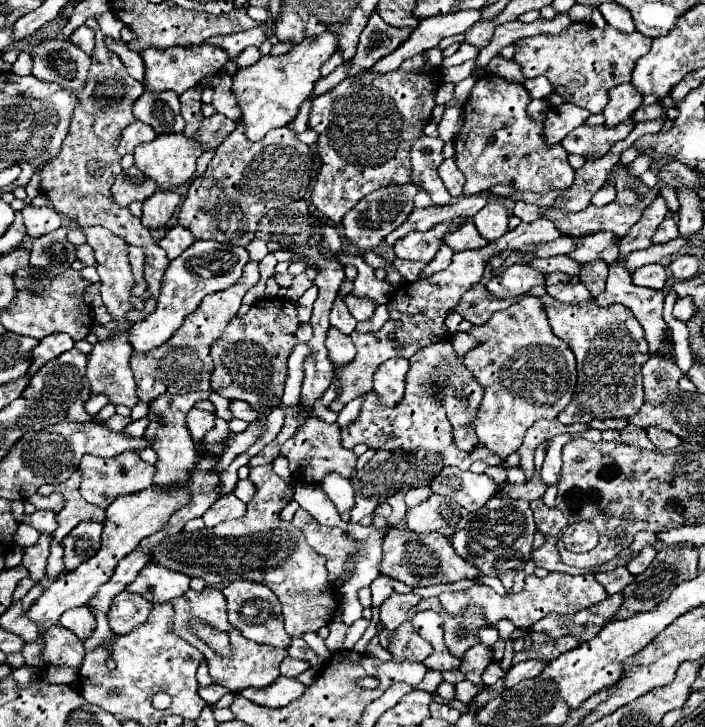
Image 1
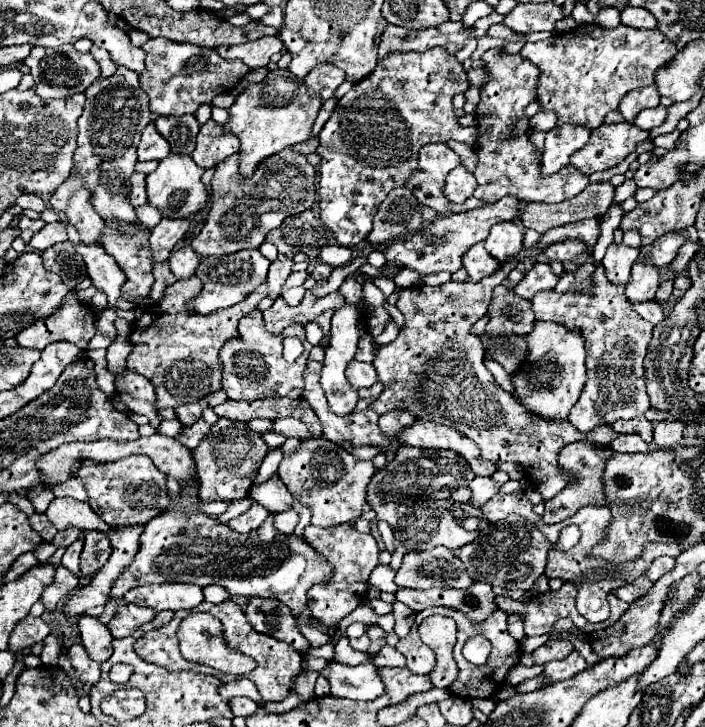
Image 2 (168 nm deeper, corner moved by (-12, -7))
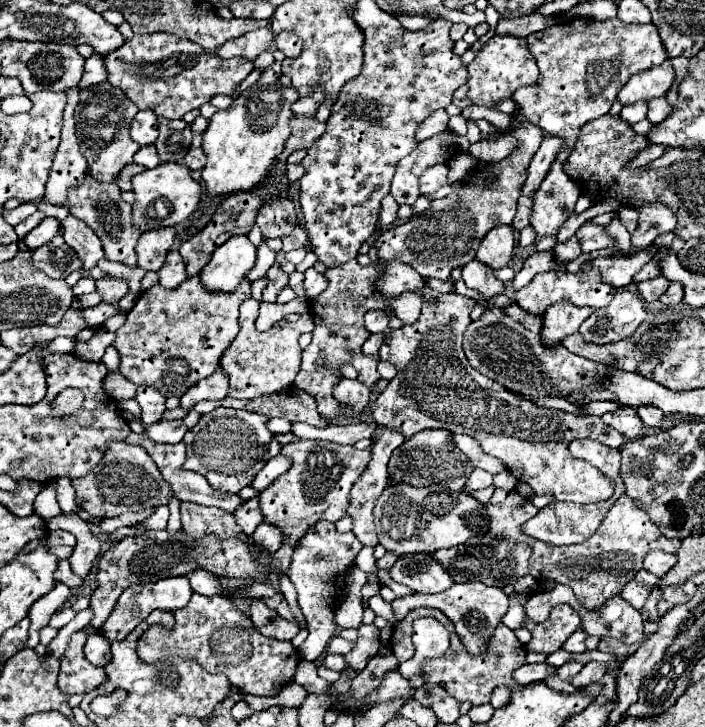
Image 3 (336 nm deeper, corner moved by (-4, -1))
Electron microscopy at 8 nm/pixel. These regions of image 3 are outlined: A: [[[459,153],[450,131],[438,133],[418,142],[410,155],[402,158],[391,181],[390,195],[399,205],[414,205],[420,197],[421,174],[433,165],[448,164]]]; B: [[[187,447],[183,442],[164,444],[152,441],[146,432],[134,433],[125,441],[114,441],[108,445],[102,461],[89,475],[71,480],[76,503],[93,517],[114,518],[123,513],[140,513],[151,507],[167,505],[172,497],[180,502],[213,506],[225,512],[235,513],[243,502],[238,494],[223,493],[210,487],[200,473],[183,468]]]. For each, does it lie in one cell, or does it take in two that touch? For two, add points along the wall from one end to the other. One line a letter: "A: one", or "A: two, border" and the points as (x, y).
A: one
B: two, border (124, 442), (139, 445), (146, 451), (175, 496)

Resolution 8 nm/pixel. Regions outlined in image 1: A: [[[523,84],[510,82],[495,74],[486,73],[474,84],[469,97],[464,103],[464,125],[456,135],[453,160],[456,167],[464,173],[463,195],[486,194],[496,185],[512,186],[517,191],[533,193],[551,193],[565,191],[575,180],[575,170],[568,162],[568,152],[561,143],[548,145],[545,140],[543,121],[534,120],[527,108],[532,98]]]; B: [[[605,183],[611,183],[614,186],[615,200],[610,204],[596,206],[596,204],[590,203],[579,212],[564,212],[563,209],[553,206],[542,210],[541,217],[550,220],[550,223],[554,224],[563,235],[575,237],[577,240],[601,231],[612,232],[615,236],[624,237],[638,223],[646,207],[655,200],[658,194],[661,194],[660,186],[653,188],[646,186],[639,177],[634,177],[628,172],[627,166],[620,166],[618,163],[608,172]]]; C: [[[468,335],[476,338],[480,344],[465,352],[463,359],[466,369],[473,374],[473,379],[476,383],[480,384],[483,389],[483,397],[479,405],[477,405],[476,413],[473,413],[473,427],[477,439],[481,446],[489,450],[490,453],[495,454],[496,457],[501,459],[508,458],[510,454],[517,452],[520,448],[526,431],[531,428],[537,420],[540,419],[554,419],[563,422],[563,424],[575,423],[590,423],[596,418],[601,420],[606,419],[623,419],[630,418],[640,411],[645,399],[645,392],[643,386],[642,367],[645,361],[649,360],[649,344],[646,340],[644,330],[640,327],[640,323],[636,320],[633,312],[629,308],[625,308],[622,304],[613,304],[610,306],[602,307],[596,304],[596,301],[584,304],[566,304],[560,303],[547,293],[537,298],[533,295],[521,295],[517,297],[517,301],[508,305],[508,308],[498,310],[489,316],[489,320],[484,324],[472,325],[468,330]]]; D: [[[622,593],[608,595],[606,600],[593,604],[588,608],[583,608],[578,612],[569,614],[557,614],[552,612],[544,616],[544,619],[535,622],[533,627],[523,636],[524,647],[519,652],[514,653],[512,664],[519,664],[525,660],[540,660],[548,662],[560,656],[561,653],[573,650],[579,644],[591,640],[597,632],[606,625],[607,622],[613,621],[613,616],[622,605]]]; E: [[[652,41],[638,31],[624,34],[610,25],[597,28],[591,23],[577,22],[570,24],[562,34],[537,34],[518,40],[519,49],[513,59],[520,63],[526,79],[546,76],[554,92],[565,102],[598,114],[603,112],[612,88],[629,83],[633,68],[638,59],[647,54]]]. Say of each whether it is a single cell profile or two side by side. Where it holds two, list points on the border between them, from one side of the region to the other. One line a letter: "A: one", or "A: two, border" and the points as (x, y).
A: one
B: one
C: two, border (540, 297), (551, 330), (571, 350), (576, 362), (574, 391), (570, 402), (557, 417)
D: two, border (531, 628), (535, 631), (544, 631), (555, 638), (560, 635), (571, 634), (581, 642)
E: one

